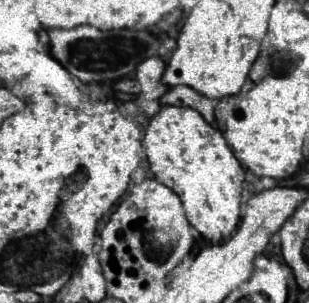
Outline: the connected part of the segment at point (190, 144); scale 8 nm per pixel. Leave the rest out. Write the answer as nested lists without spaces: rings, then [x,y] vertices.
[[[162,106],[160,112],[150,120],[146,134],[144,134],[144,148],[148,156],[150,170],[154,174],[151,178],[160,180],[164,186],[172,188],[186,210],[188,222],[200,232],[202,238],[206,238],[210,244],[222,244],[226,242],[238,228],[242,220],[242,188],[244,188],[244,168],[240,166],[240,160],[236,158],[234,150],[226,142],[224,134],[216,128],[212,128],[196,110],[182,108],[182,106]]]

